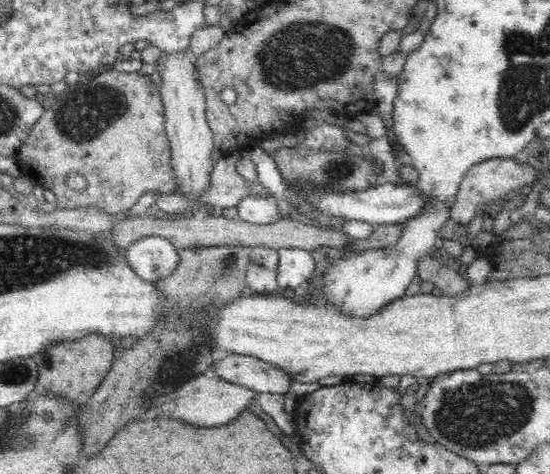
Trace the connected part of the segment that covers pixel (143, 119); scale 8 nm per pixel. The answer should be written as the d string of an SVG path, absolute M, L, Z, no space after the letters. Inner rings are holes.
M111 68L103 69L102 71L94 72L89 77L85 78L81 83L70 87L61 93L56 94L55 101L51 104L48 110L38 119L34 128L30 131L28 138L22 143L20 150L16 154L16 161L19 164L19 170L26 175L26 178L34 182L39 189L48 189L54 192L57 207L73 209L76 207L96 207L108 214L119 217L130 210L138 199L146 192L152 191L156 193L172 193L177 190L177 178L174 176L170 161L170 143L165 134L165 108L161 97L160 86L156 85L151 79L150 75L142 75L137 72L126 73L112 70ZM75 172L85 176L87 187L84 190L74 190L68 187L66 178L70 173Z

